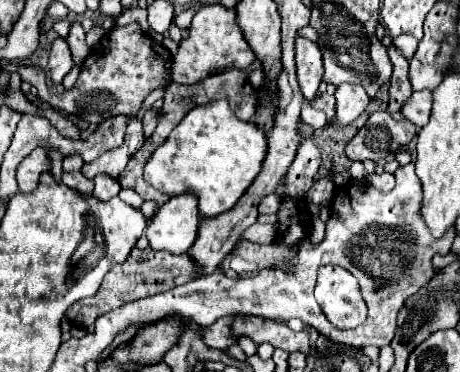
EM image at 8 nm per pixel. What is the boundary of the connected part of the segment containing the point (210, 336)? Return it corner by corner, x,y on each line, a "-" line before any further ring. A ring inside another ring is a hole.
226,316
226,318
216,320
216,324
208,326
206,332
204,332
204,336
202,336
204,344
206,344
208,348
212,348
212,350
224,350
224,348
236,344
236,340
238,340
240,336
230,330
232,320
234,320
234,316

